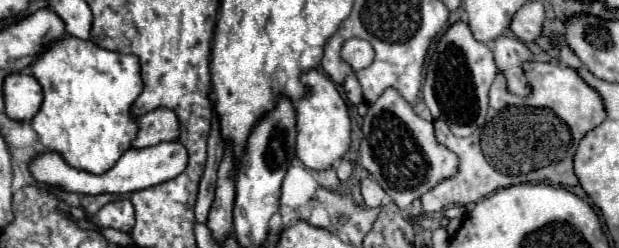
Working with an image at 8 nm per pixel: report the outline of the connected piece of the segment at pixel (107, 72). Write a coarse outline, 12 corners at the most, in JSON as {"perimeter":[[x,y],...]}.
{"perimeter":[[64,36],[32,62],[44,148],[102,174],[136,138],[138,58]]}

